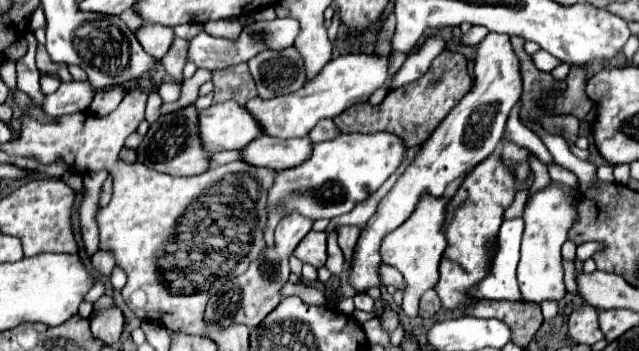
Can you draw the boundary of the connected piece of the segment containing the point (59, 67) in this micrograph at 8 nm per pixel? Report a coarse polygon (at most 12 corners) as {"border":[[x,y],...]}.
{"border":[[45,46],[37,48],[35,60],[41,73],[71,80],[67,66],[53,62]]}

